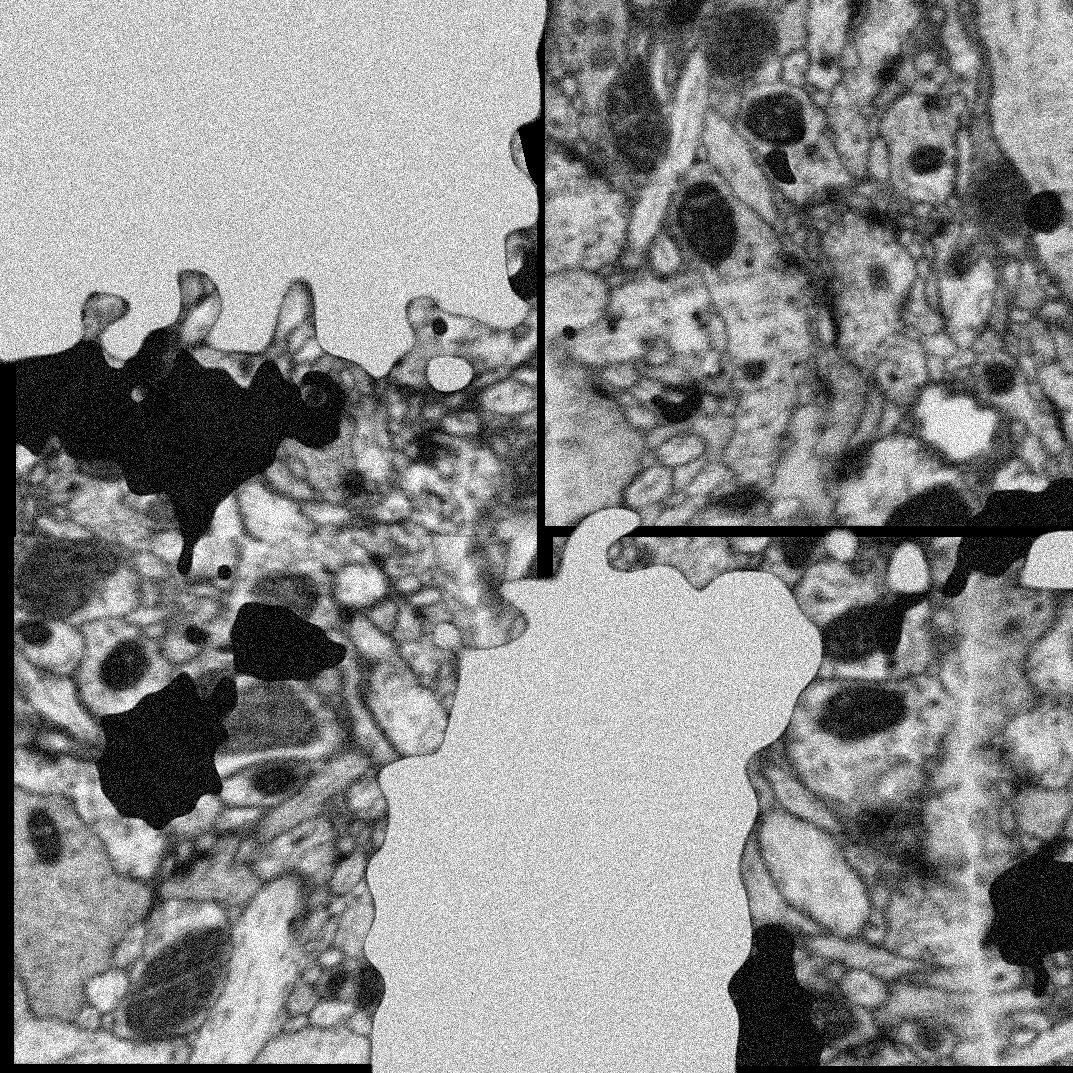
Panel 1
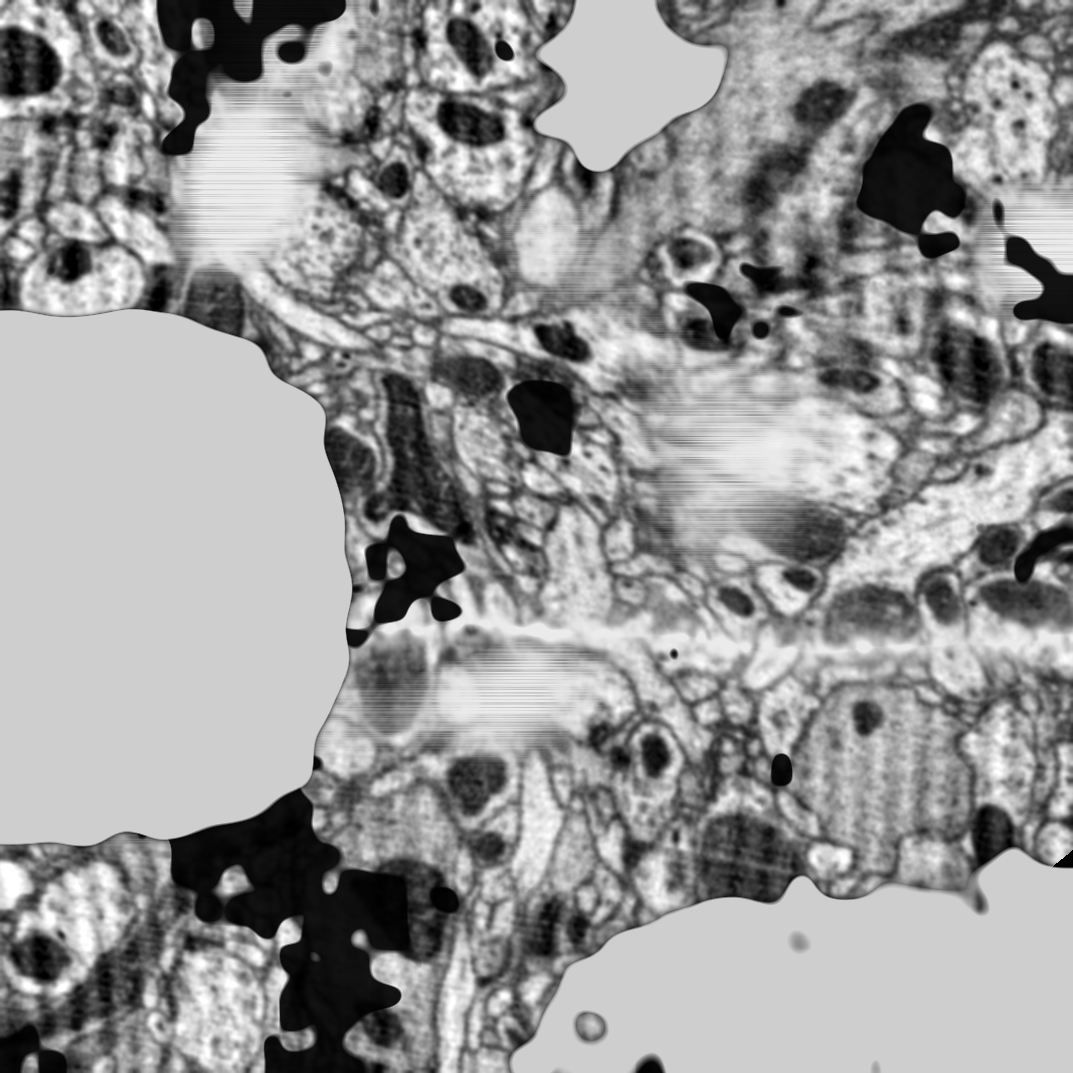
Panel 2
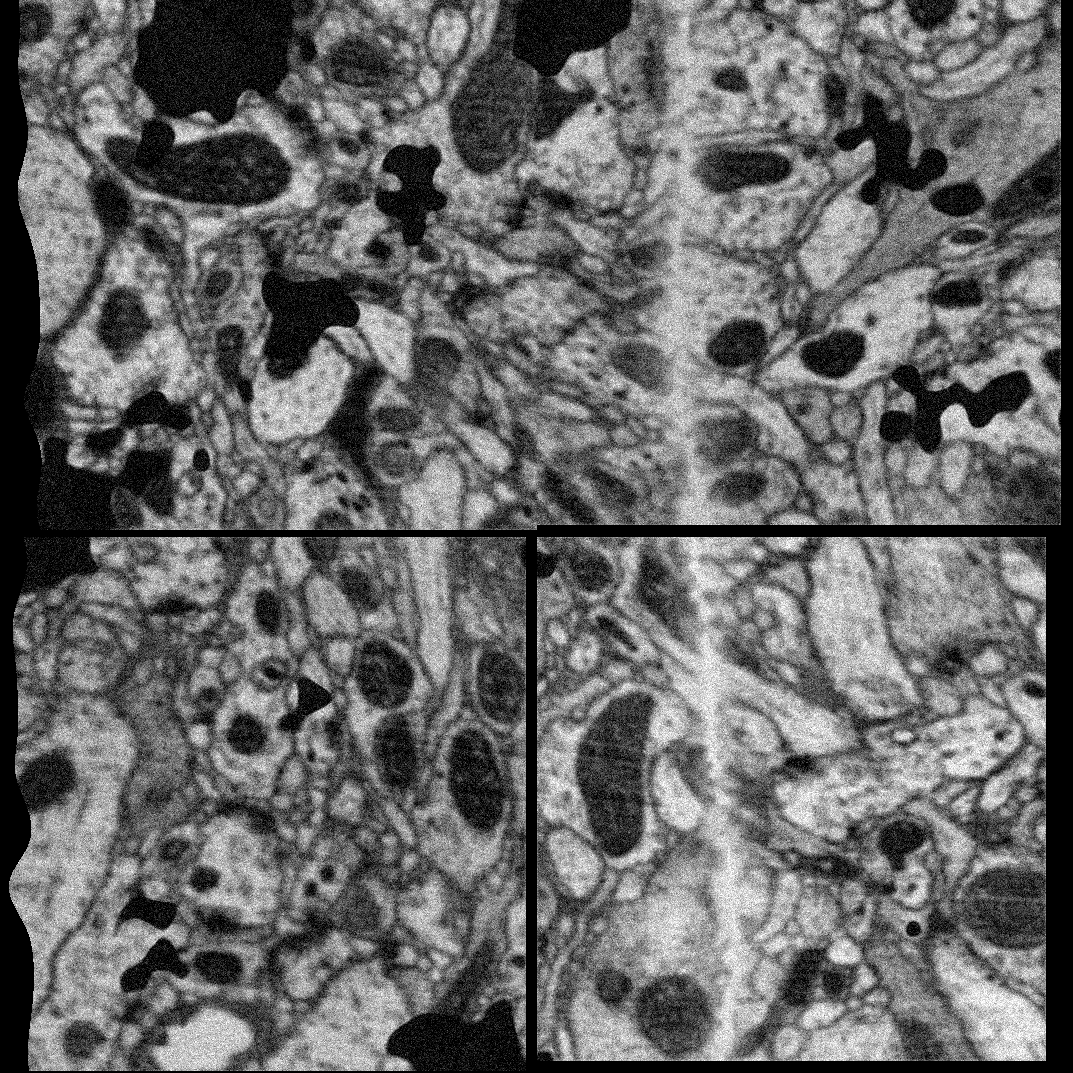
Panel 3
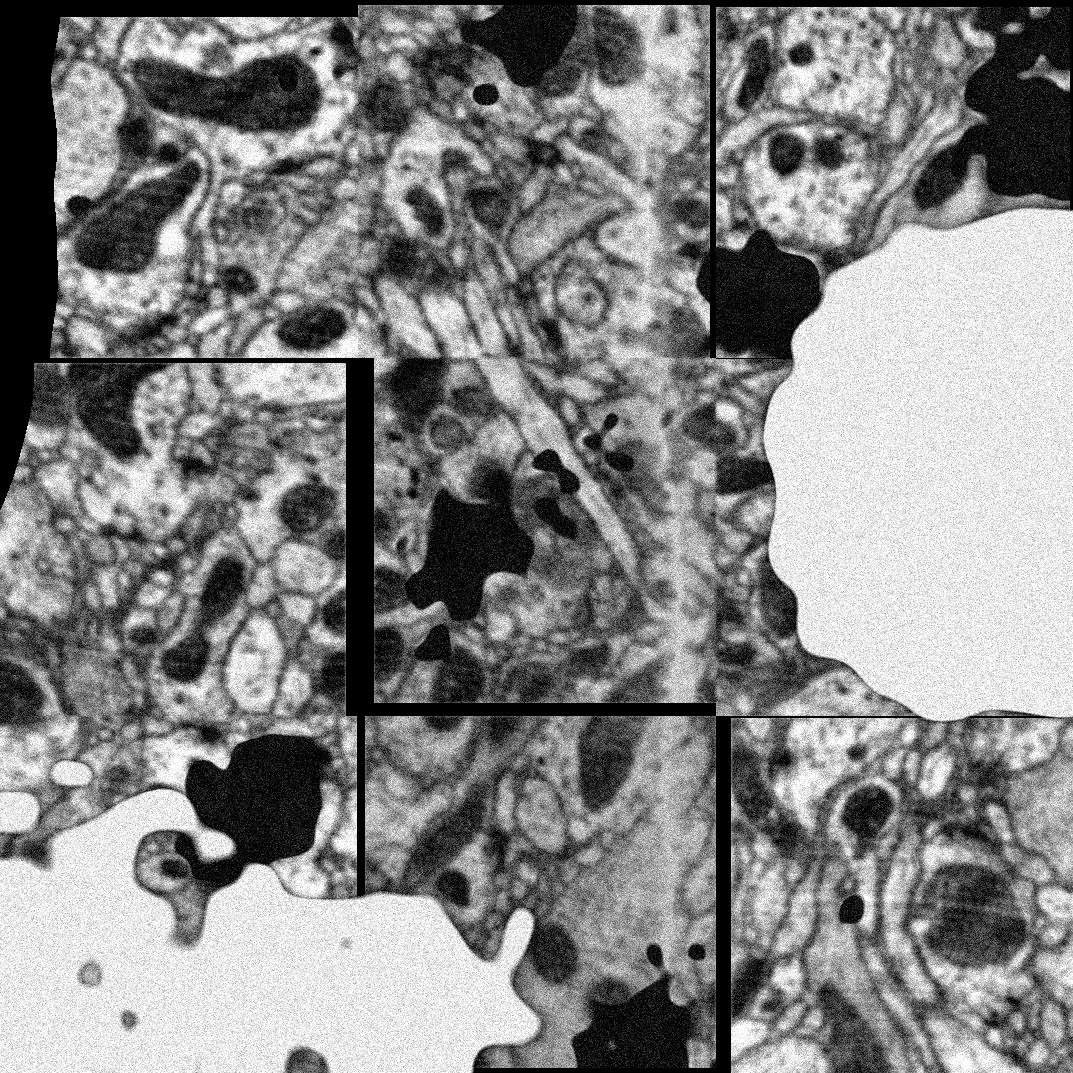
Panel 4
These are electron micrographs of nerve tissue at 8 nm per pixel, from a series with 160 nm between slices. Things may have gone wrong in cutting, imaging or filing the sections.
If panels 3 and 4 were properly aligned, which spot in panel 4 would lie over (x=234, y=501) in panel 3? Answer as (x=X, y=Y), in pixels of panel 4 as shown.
(x=197, y=437)

